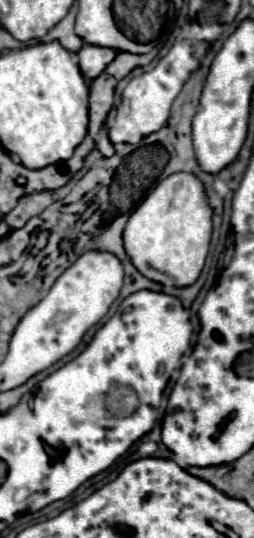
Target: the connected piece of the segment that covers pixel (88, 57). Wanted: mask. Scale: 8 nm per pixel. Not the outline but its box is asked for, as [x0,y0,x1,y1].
[78,43,116,79]

